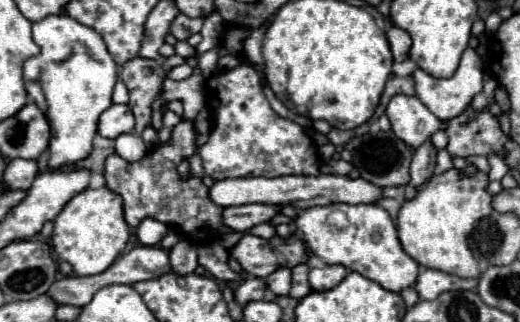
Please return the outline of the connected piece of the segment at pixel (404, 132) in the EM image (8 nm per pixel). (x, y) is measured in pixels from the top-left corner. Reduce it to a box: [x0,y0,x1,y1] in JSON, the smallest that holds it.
[386,95,446,147]

